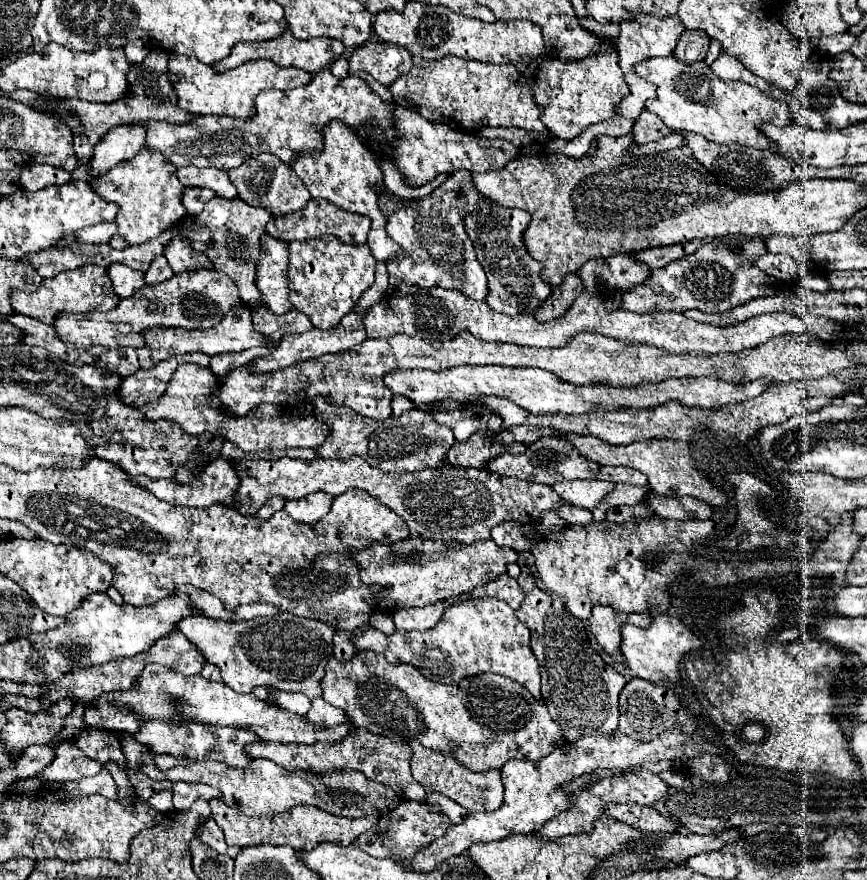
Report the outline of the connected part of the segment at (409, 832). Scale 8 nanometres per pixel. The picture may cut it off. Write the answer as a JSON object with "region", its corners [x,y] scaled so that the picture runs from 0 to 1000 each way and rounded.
{"region":[[[466,909],[448,927],[441,927],[429,943],[415,948],[411,952],[411,961],[431,975],[452,975],[452,977],[464,980],[464,977],[480,973],[480,968],[484,968],[489,961],[494,961],[503,952],[512,950],[519,936],[521,934],[510,925],[510,920],[505,916]]]}

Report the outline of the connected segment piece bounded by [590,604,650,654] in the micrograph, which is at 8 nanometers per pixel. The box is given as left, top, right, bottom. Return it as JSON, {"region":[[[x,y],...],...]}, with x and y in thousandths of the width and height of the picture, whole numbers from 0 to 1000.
{"region":[[[687,686],[683,691],[681,700],[681,716],[685,718],[690,732],[697,736],[701,743],[710,743],[715,739],[715,711],[720,707],[729,707],[734,711],[747,711],[750,709],[750,698],[720,698],[706,693],[706,689],[699,686]]]}

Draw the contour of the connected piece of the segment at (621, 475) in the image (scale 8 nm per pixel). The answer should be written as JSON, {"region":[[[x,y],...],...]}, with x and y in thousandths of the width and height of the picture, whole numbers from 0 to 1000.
{"region":[[[694,530],[692,539],[687,541],[690,545],[701,545],[701,548],[727,548],[734,552],[747,552],[747,545],[743,539],[729,534],[729,532],[715,532],[715,530]]]}

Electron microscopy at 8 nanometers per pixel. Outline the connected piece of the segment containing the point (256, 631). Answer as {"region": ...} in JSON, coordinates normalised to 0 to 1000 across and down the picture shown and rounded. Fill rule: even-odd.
{"region":[[[334,695],[284,707],[226,700],[208,707],[208,718],[212,718],[226,736],[231,734],[228,739],[235,748],[249,755],[258,775],[277,789],[288,789],[295,780],[316,780],[330,786],[351,786],[358,795],[371,791],[369,775],[383,745],[385,714],[369,705],[339,700]]]}

